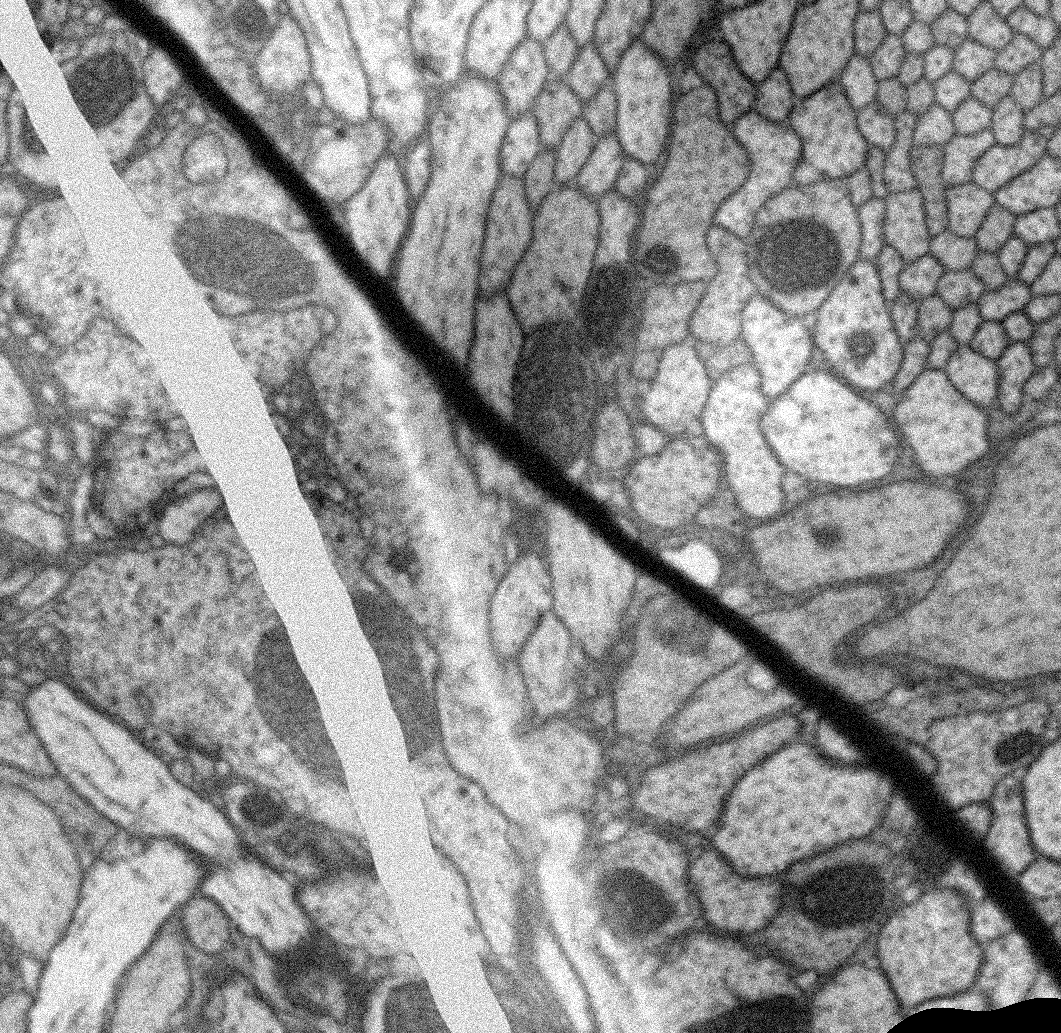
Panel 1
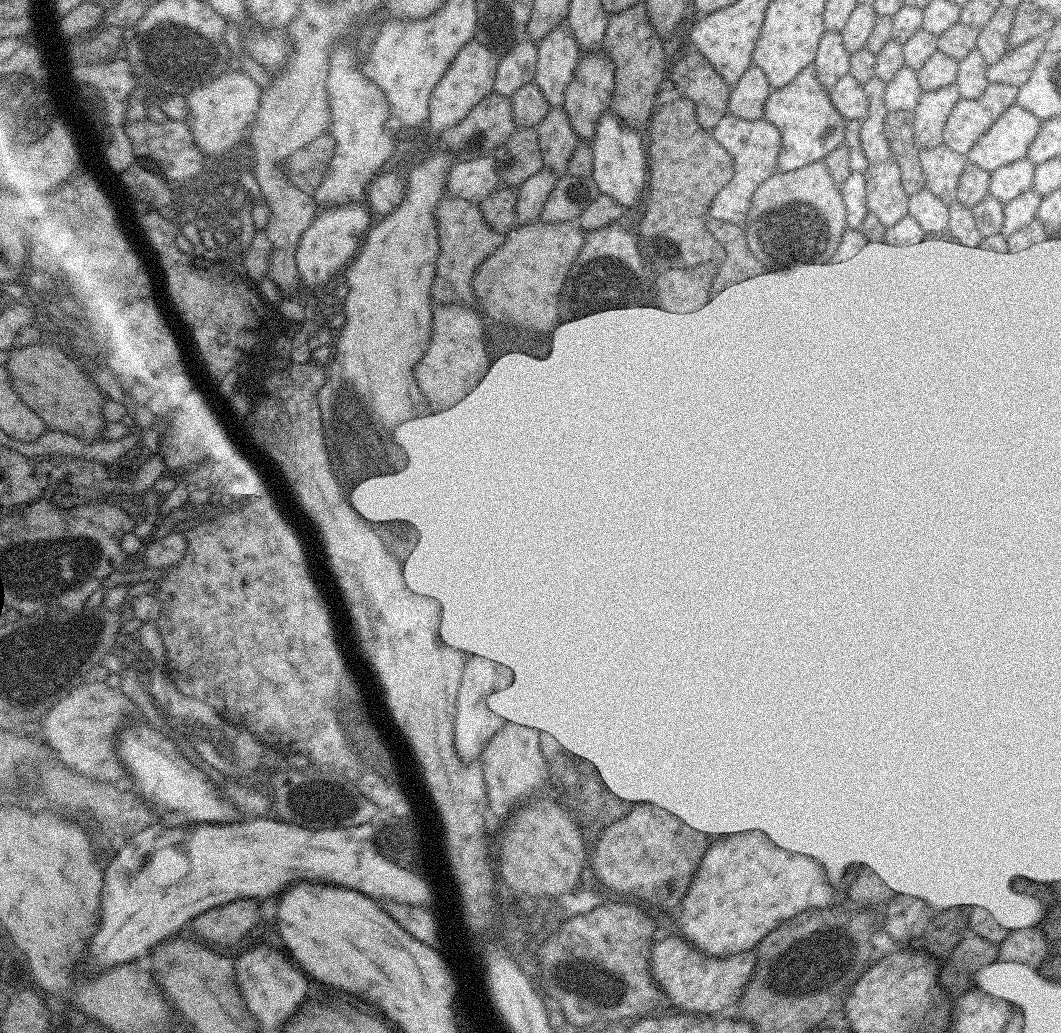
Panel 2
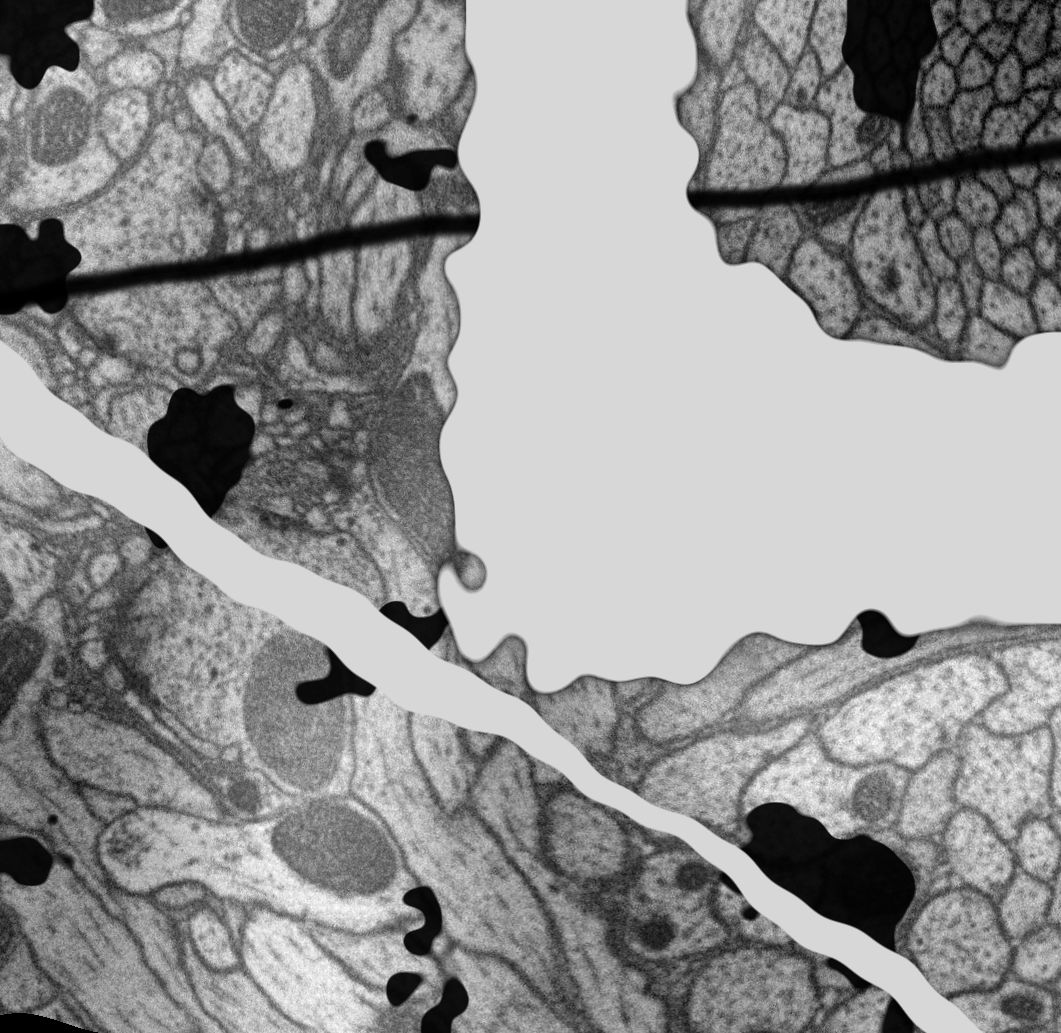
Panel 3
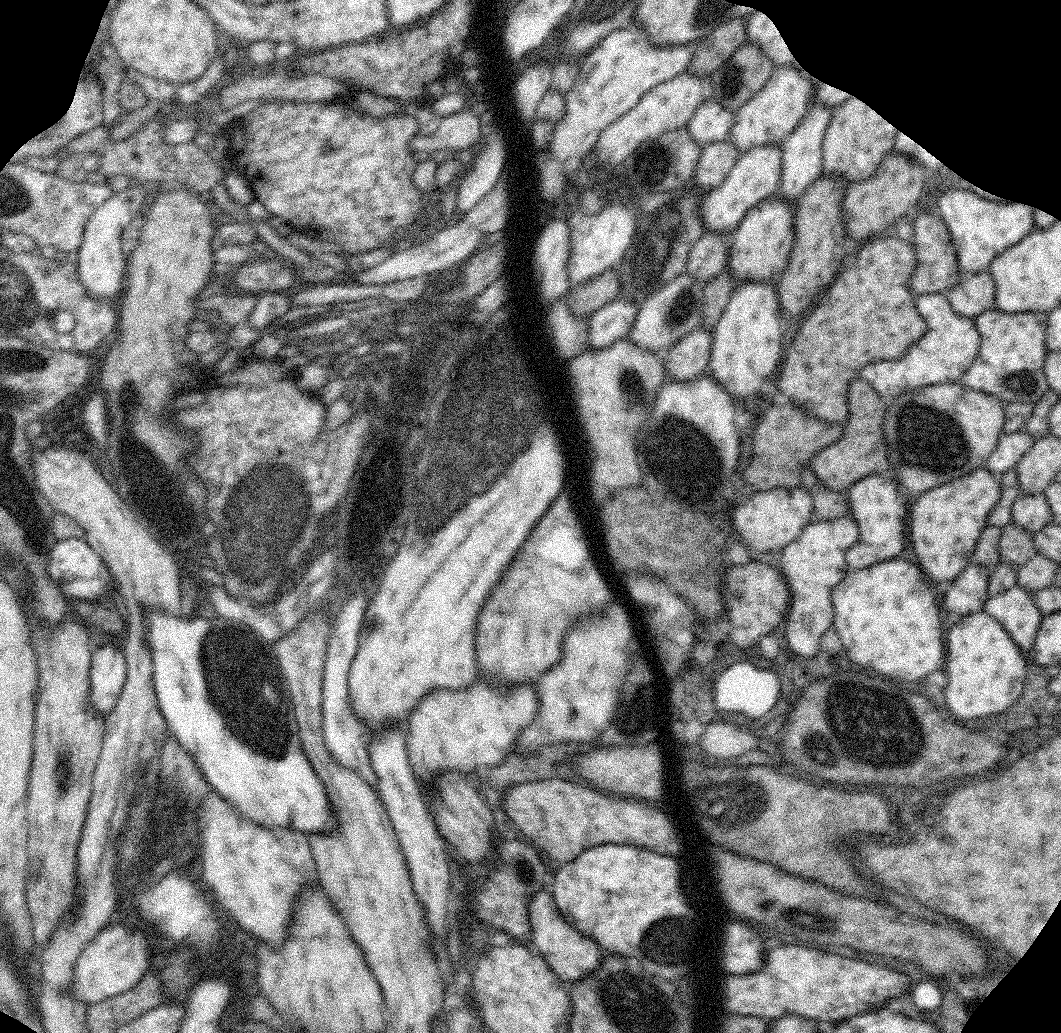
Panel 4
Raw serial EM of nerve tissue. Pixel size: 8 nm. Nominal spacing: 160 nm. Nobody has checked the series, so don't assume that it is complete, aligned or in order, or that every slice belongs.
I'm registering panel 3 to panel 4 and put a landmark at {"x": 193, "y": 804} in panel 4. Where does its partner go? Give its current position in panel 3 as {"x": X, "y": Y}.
{"x": 334, "y": 955}

